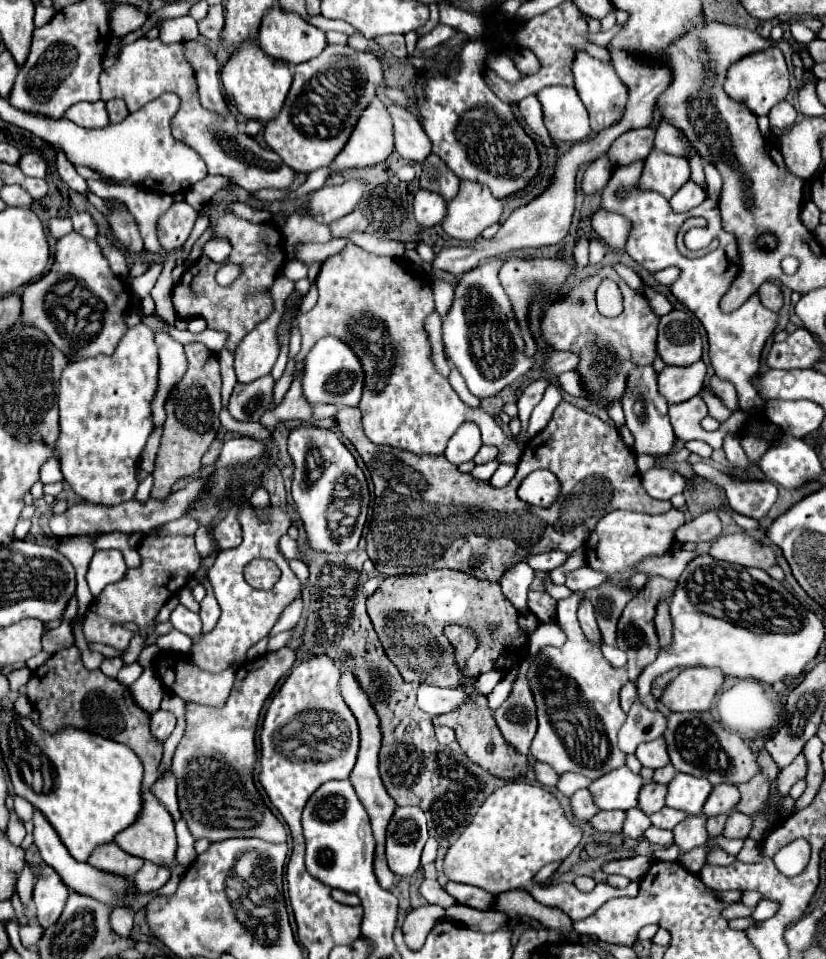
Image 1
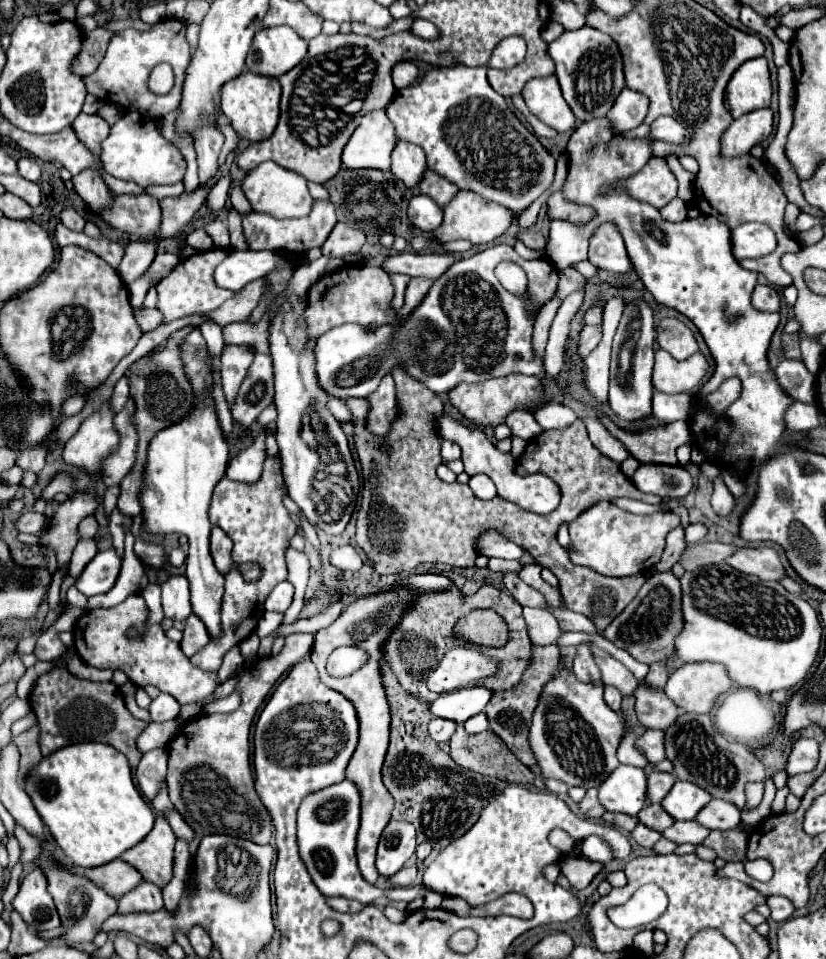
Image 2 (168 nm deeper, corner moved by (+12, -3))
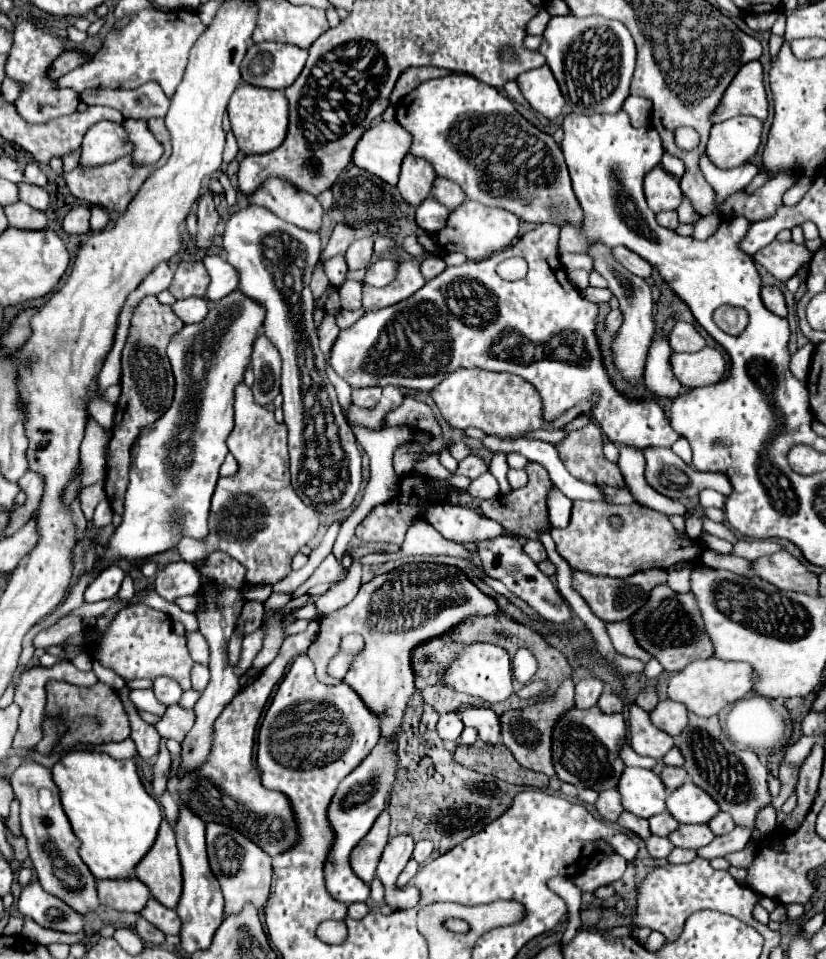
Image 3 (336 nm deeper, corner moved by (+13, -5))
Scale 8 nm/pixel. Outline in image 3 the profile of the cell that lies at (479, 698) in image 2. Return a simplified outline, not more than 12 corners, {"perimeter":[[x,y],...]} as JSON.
{"perimeter":[[462,708],[460,718],[480,740],[500,742],[500,718],[490,708]]}

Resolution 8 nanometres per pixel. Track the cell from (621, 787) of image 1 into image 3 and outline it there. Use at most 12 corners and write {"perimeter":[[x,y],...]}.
{"perimeter":[[626,768],[618,792],[640,818],[666,810],[668,788],[652,770]]}

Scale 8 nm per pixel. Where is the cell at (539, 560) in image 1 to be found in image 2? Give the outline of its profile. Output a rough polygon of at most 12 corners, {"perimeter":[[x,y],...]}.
{"perimeter":[[483,532],[479,552],[489,558],[521,560],[523,548],[499,532]]}

